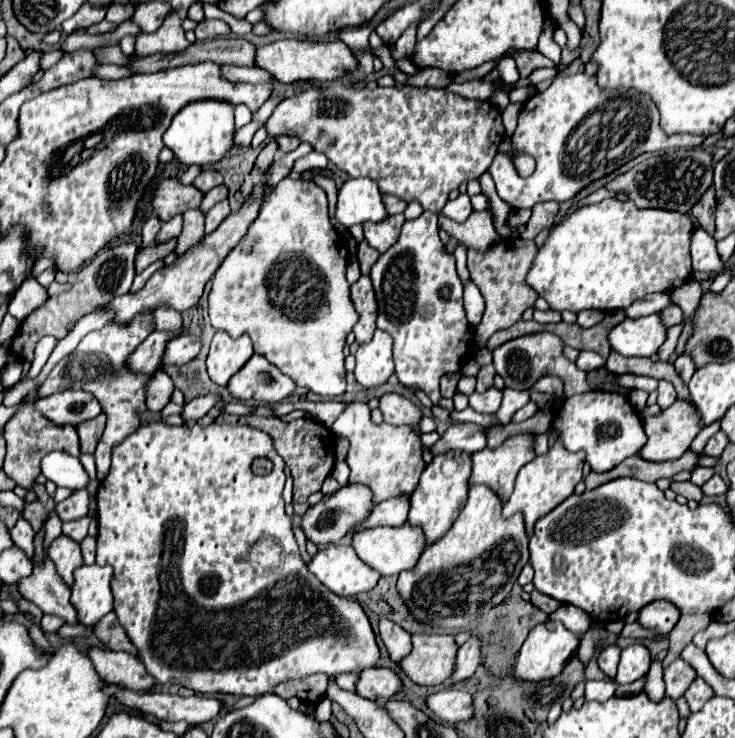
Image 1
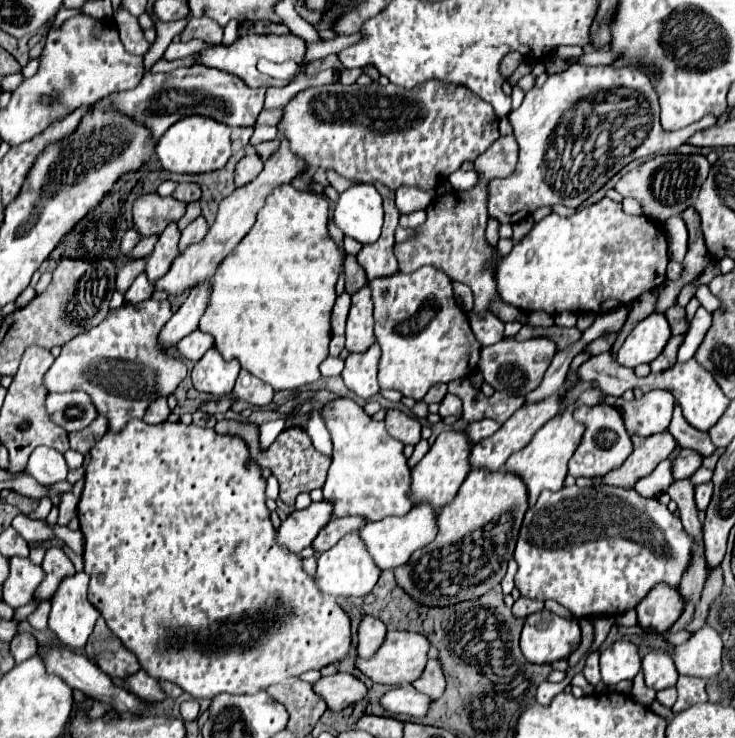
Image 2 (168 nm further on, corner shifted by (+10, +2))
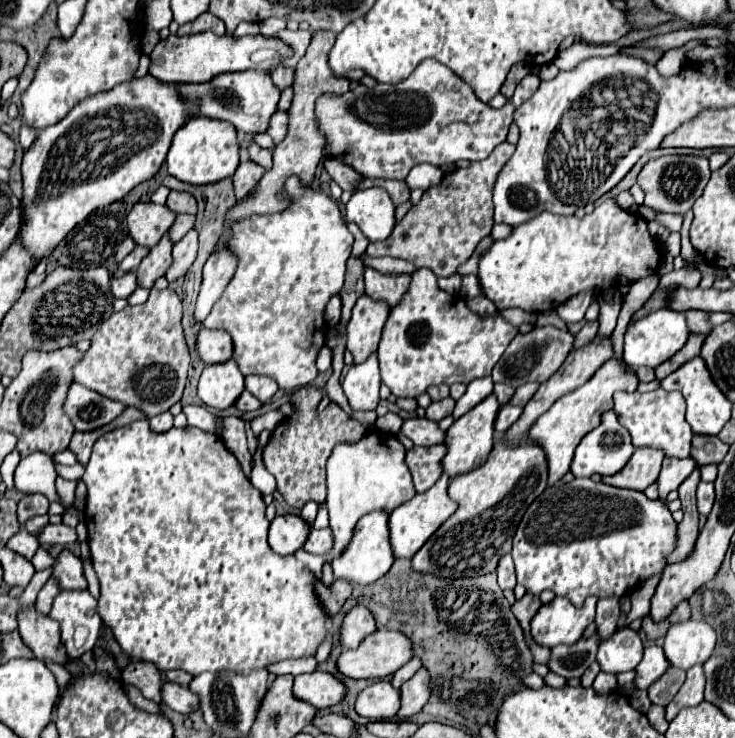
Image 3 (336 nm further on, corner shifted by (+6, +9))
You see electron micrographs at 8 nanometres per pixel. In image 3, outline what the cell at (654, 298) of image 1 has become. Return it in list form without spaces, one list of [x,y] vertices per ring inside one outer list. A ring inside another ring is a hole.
[[[588,321],[580,333],[576,333],[576,341],[574,341],[574,349],[584,347],[586,343],[590,343],[598,333],[598,321]]]

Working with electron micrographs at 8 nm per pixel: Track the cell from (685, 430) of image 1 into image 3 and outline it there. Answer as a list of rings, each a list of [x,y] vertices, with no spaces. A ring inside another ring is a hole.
[[[636,449],[630,461],[622,471],[610,477],[602,477],[606,485],[644,491],[658,479],[658,471],[662,465],[662,453],[656,449]]]

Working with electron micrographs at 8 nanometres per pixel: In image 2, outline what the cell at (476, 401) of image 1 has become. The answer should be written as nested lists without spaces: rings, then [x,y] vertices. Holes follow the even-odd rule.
[[[446,394],[446,398],[442,400],[442,406],[440,406],[438,414],[440,414],[442,418],[444,418],[444,416],[450,416],[450,414],[462,418],[462,400],[460,400],[458,396],[454,396],[454,394]]]

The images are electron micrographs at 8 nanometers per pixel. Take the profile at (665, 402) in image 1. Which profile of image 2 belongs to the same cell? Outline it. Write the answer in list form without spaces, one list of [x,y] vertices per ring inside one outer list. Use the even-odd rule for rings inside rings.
[[[650,390],[642,400],[618,398],[614,407],[622,414],[628,434],[650,436],[668,428],[674,408],[674,396],[668,390]]]

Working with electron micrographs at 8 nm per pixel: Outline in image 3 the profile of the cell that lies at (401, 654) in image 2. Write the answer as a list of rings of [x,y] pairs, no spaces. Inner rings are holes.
[[[374,631],[366,639],[362,639],[362,643],[356,649],[344,649],[336,659],[336,667],[344,677],[350,677],[350,679],[386,677],[410,661],[412,657],[410,647],[412,647],[410,639],[406,639],[406,635],[398,631]]]

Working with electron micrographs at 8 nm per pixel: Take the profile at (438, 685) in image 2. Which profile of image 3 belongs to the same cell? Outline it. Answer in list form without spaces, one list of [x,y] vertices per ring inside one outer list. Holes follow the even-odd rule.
[[[418,669],[418,673],[400,687],[400,709],[396,713],[398,719],[408,719],[410,715],[416,715],[422,711],[424,703],[430,697],[428,685],[430,685],[428,671]]]

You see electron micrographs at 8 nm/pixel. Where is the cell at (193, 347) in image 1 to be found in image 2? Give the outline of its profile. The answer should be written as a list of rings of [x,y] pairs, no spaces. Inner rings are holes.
[[[194,330],[192,334],[184,336],[184,338],[176,344],[176,350],[178,350],[184,358],[188,358],[188,360],[192,360],[192,362],[198,362],[198,358],[202,358],[204,352],[206,352],[208,348],[212,348],[212,346],[214,346],[214,338],[212,338],[210,334],[202,332],[202,330]]]

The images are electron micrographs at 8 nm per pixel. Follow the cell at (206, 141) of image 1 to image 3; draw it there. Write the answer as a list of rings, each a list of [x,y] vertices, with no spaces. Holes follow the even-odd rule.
[[[208,117],[190,119],[184,127],[180,127],[178,133],[174,135],[174,141],[166,159],[168,173],[178,181],[184,181],[190,185],[218,183],[226,177],[232,177],[238,163],[240,163],[240,151],[236,145],[236,129],[230,127],[230,123],[214,121]]]

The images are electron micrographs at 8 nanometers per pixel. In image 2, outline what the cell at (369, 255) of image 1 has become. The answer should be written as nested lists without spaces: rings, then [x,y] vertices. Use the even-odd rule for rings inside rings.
[[[346,256],[346,292],[354,294],[366,284],[366,272],[362,270],[362,266],[358,266],[356,256]]]

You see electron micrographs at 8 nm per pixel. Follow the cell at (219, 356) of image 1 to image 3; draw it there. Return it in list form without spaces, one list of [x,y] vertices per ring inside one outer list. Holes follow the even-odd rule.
[[[234,359],[220,365],[208,365],[200,375],[198,397],[208,407],[220,411],[228,409],[236,403],[242,391],[244,391],[244,375],[240,373]]]

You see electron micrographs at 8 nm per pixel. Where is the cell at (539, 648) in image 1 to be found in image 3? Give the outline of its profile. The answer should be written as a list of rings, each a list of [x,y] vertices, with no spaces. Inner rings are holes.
[[[554,597],[550,603],[542,605],[536,617],[532,619],[532,637],[538,645],[556,647],[560,643],[576,643],[584,629],[594,621],[596,611],[594,597],[586,599],[578,609],[566,597]]]

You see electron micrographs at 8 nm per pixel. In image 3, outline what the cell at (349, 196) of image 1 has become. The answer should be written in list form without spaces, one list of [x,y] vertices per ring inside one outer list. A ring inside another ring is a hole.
[[[382,187],[356,191],[346,203],[346,221],[352,221],[370,241],[382,241],[390,237],[396,215],[390,195]]]

